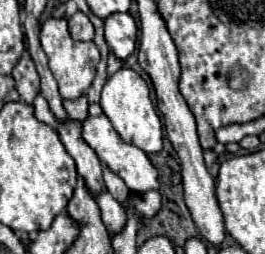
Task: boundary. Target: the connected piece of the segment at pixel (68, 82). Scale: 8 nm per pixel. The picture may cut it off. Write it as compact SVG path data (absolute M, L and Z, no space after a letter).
M49 17L43 25L41 25L41 47L47 55L49 61L49 69L59 85L59 93L63 99L77 99L81 95L87 93L87 89L93 83L95 77L95 69L99 63L99 49L95 47L93 41L81 43L81 41L73 41L69 31L67 31L67 17L65 19L53 19Z

